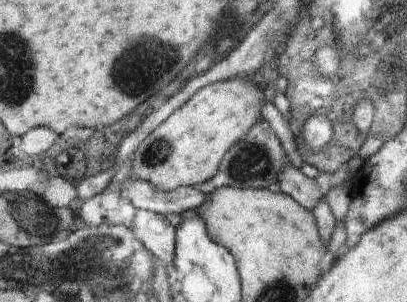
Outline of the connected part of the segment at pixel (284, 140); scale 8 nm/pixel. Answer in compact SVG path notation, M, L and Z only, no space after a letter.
M269 100L262 101L261 116L266 120L269 126L275 132L275 136L279 139L282 148L286 152L287 158L291 161L293 166L300 169L303 161L295 147L293 133L283 115L279 112L273 102Z

